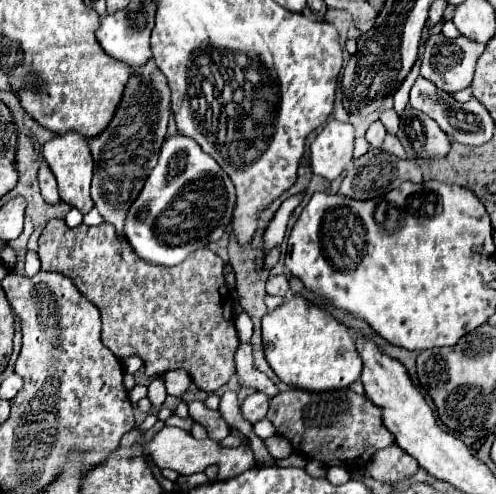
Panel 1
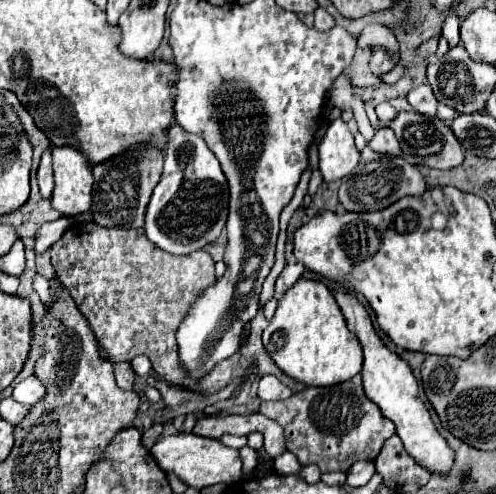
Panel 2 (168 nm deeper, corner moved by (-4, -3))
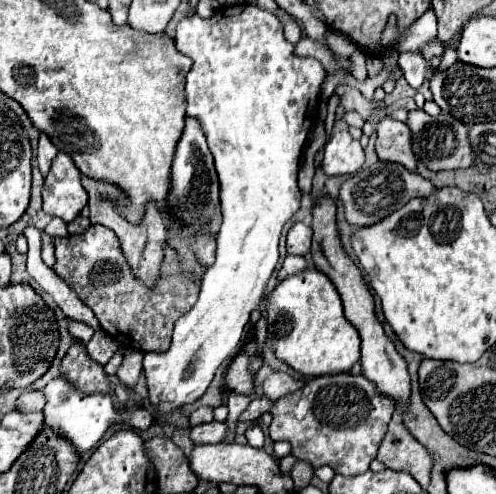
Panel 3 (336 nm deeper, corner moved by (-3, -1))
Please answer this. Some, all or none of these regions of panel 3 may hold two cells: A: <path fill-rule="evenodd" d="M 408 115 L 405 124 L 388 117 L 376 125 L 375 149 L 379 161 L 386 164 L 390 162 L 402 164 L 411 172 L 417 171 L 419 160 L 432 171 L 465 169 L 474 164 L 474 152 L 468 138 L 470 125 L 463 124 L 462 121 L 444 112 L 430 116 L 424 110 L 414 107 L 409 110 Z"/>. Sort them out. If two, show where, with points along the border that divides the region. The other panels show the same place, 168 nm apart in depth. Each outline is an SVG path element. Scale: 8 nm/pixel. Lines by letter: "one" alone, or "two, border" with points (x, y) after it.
A: two, border (406, 123), (410, 130), (413, 153), (418, 160)

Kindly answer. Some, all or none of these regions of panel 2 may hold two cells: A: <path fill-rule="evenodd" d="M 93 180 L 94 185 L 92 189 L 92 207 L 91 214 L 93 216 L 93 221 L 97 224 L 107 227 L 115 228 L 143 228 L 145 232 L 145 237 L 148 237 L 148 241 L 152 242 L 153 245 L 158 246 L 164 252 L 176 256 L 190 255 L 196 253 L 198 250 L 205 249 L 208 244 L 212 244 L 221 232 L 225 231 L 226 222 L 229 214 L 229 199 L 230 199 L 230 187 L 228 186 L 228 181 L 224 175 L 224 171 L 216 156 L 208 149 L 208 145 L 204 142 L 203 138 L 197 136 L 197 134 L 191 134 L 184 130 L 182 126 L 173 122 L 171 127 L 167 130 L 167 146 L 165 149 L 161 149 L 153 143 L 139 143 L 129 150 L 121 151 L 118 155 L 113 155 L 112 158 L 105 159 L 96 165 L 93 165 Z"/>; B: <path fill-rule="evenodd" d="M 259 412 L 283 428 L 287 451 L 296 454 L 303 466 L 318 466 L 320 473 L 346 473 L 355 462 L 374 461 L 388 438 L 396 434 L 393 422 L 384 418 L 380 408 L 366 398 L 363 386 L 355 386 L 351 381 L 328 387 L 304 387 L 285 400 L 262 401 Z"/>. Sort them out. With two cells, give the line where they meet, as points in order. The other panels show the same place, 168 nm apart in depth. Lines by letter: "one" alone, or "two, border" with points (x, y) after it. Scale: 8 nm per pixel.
A: two, border (165, 149), (160, 177), (153, 187), (144, 211), (143, 227)
B: one

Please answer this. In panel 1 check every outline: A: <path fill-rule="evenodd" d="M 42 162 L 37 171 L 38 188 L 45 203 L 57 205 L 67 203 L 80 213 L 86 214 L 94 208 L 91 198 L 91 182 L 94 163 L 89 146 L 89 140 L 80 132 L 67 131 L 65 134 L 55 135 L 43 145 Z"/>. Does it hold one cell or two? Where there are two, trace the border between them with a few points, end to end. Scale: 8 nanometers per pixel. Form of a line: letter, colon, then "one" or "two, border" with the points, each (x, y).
A: two, border (44, 162), (55, 178), (60, 202)

